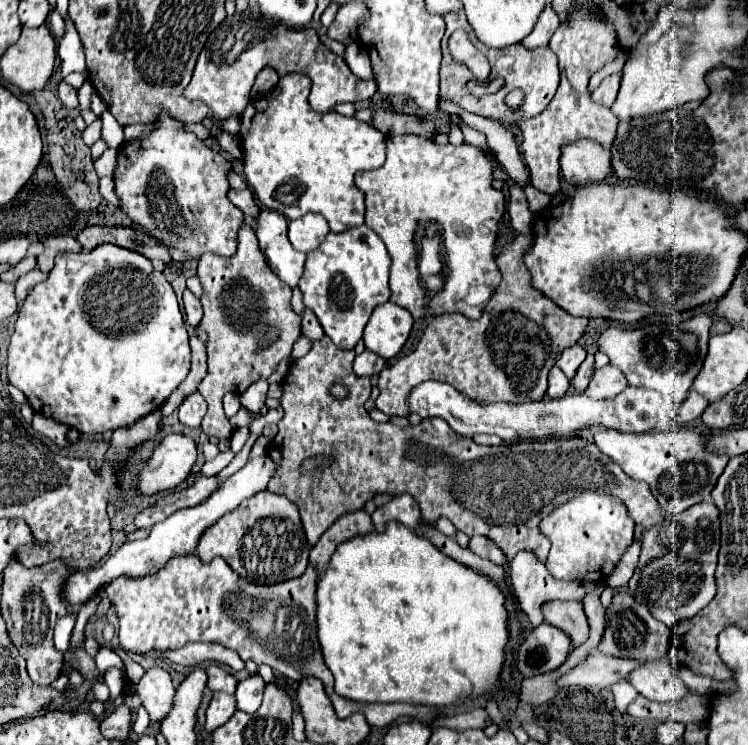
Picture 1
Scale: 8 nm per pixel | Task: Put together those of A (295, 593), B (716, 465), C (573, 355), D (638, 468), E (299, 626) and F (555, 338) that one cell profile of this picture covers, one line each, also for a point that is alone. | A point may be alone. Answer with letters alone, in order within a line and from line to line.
A E
B D
C
F

